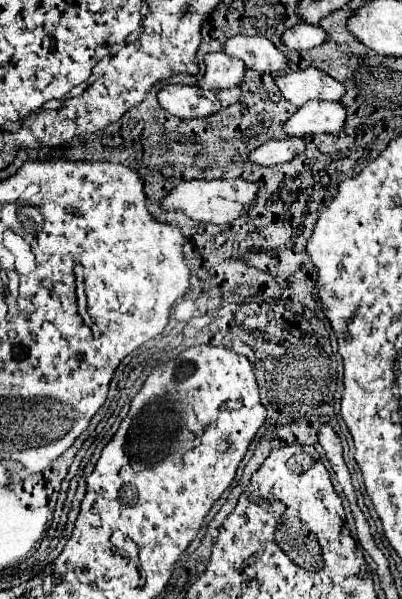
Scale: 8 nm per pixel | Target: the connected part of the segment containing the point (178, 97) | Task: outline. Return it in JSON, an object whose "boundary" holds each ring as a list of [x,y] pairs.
{"boundary":[[[165,85],[159,93],[159,105],[169,111],[171,115],[193,119],[213,115],[233,103],[239,101],[241,85],[231,87],[227,91],[203,91],[201,87],[187,87],[187,85]]]}

